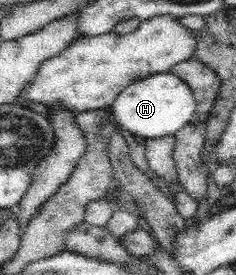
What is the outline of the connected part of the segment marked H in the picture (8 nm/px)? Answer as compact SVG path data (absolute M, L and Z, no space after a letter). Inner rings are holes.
M171 71L148 75L129 85L115 97L114 103L108 109L119 129L125 128L133 136L138 135L142 139L157 139L174 135L190 124L196 104L189 85Z

